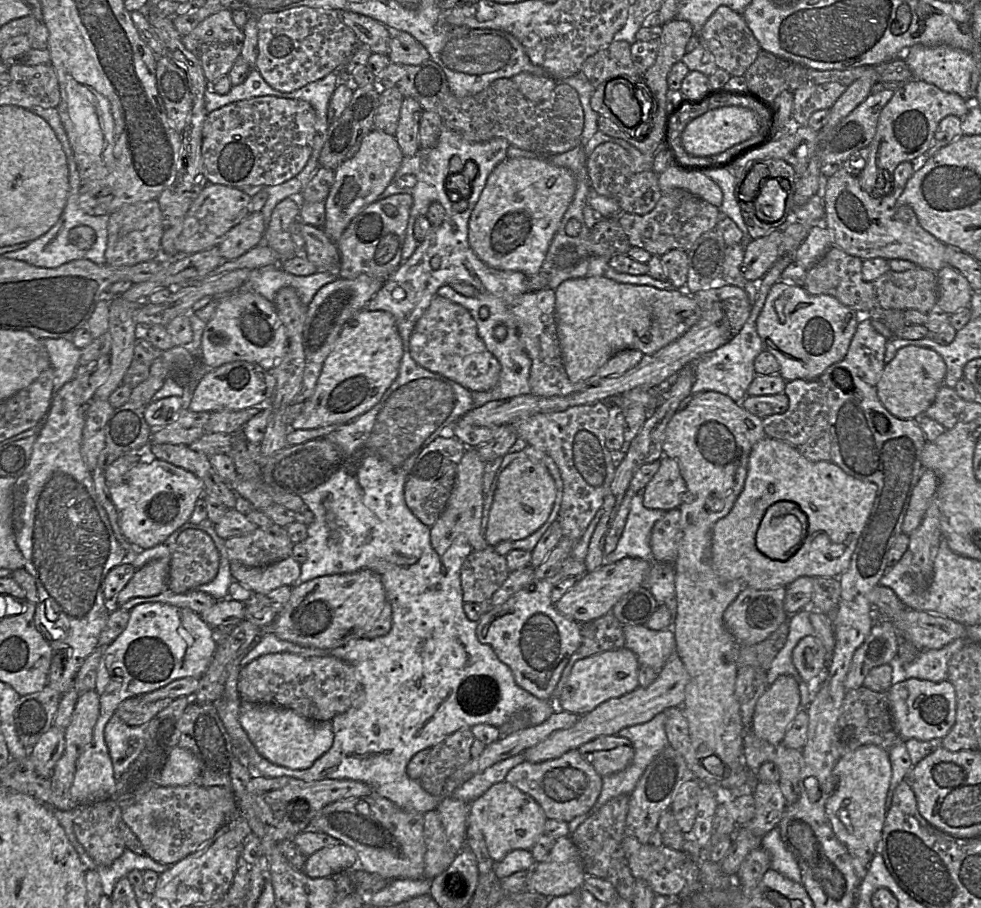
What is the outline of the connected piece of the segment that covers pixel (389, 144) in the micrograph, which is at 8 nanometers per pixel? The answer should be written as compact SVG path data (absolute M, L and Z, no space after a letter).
M373 128L362 140L358 152L335 170L335 181L325 201L324 232L337 244L352 219L375 202L391 183L404 155L395 136Z

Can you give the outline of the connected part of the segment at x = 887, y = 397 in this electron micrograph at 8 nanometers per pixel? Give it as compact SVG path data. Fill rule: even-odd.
M905 346L885 364L877 384L878 397L895 417L919 418L935 400L937 391L944 384L945 375L946 363L936 351L922 346Z

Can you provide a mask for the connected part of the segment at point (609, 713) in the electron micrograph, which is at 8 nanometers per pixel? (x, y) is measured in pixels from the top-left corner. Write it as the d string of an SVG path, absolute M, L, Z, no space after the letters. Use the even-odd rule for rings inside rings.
M675 652L648 687L639 686L623 696L612 698L600 704L591 712L580 716L572 727L557 731L537 745L525 750L523 752L524 758L531 763L556 759L569 750L579 749L581 745L600 736L617 735L624 728L649 722L668 708L681 708L685 700L688 682L689 674L679 655Z

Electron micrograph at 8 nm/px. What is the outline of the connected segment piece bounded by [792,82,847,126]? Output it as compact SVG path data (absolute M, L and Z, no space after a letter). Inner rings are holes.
M829 82L796 89L793 92L792 117L801 126L806 126L815 111L830 109L846 87L838 82Z

